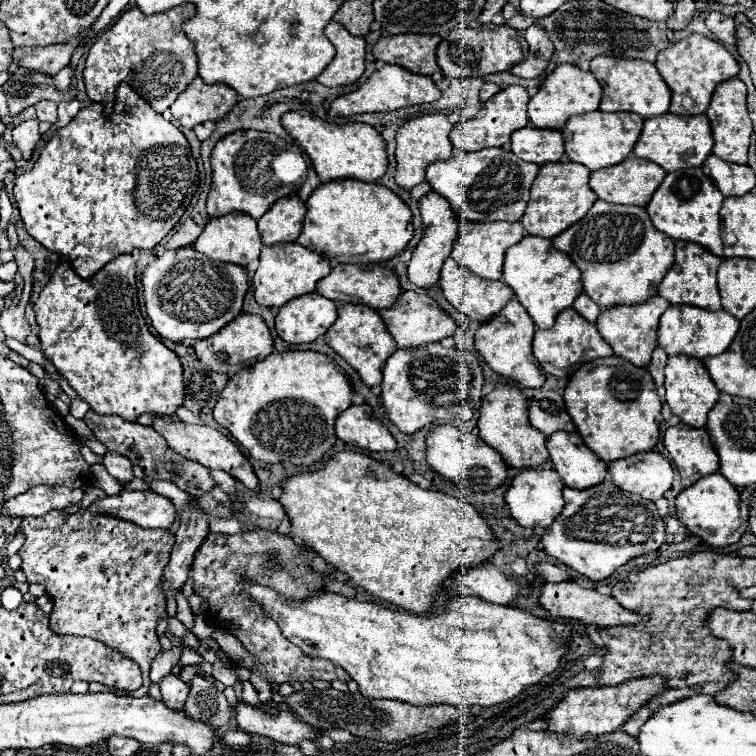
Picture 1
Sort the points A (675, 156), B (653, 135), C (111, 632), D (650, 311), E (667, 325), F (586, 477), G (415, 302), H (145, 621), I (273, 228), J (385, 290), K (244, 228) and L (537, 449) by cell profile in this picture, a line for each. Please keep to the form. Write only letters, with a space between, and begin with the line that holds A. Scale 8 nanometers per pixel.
A B
C H
D
E
F
G
I
J
K
L

